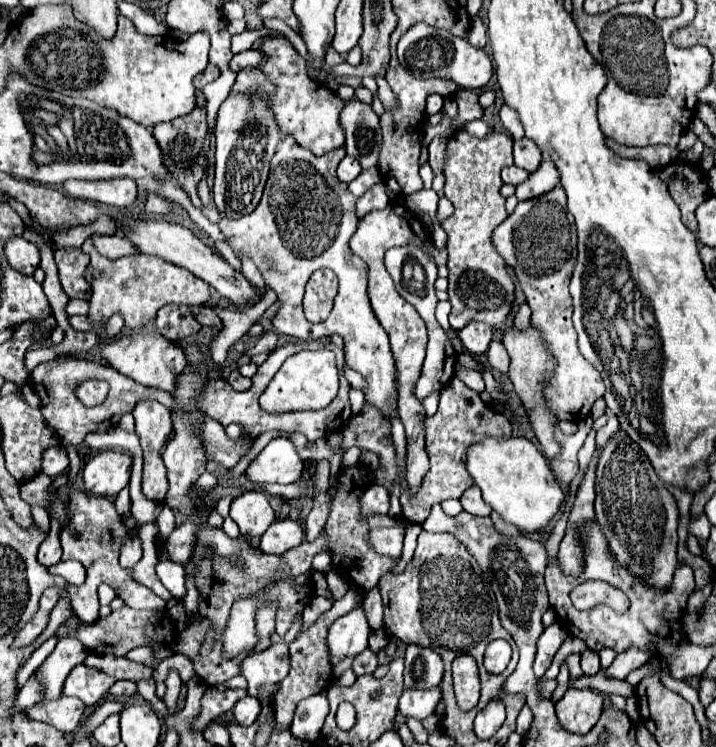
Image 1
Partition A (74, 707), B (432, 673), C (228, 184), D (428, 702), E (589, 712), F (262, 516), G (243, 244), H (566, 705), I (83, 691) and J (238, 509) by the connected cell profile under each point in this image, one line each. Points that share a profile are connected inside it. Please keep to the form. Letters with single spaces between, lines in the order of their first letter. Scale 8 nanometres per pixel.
A
B
C
D
E H
F J
G
I

